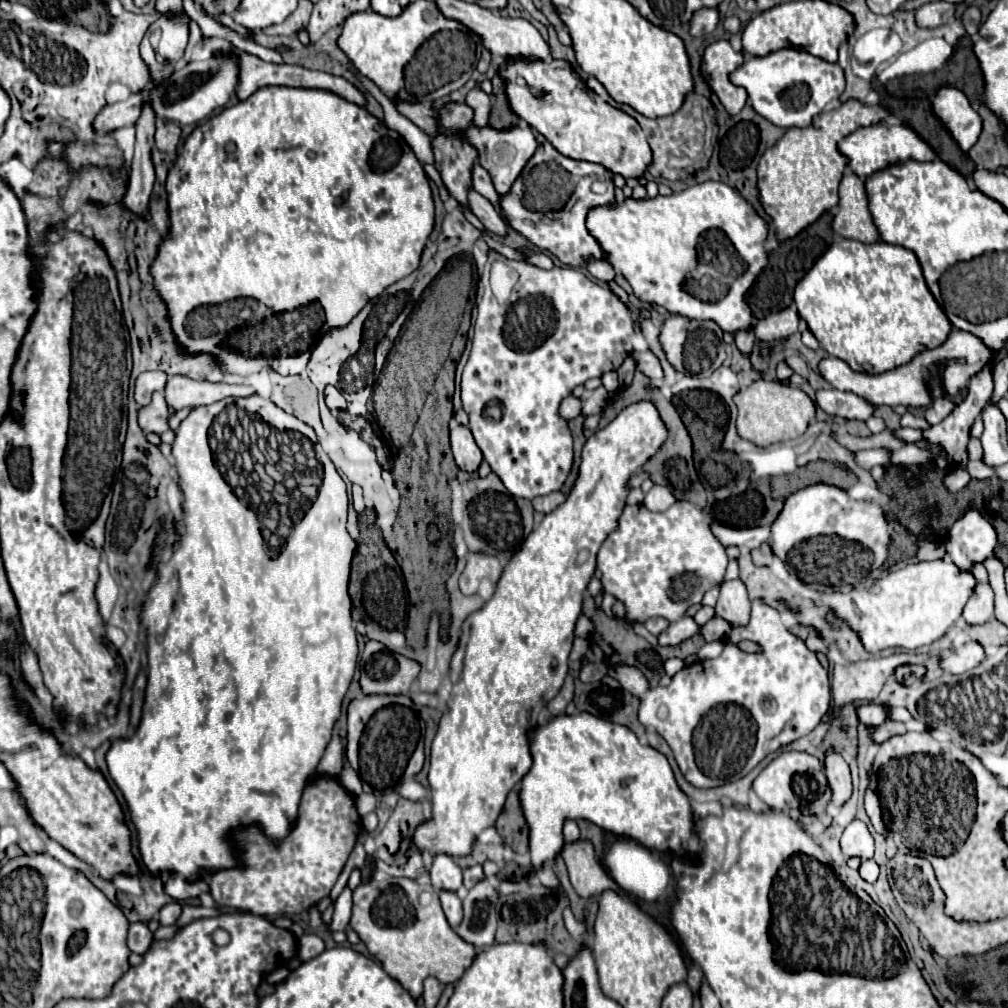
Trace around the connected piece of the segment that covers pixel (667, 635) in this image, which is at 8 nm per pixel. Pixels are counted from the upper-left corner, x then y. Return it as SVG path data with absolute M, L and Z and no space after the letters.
M682 617L680 621L670 623L670 627L658 637L660 645L678 645L690 637L694 637L700 631L696 621L692 617Z

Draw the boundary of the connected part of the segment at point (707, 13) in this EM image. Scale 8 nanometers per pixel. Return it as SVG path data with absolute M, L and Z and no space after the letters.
M700 9L690 19L690 35L702 37L706 33L712 33L718 25L718 11L716 9Z

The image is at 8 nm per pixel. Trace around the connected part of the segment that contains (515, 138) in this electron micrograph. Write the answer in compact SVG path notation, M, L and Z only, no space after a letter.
M470 127L468 131L460 131L460 135L464 135L464 139L468 139L468 143L472 143L472 147L476 147L478 151L478 163L490 173L494 189L500 195L506 195L512 187L512 183L516 181L516 177L520 175L520 171L524 169L524 163L528 163L528 159L534 155L536 151L536 139L534 139L534 131L530 127L514 127L508 131L498 131L492 127Z

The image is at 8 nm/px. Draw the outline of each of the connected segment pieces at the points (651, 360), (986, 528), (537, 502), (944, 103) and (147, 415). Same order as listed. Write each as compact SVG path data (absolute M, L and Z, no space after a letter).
M632 351L632 357L636 361L636 369L640 369L644 375L650 379L662 379L662 367L652 351Z
M968 509L966 515L950 529L946 553L952 563L960 567L960 571L970 571L976 563L994 555L996 541L994 527L976 509Z
M554 491L554 493L548 493L548 495L542 495L542 497L532 499L532 505L534 505L536 511L550 513L550 511L554 511L558 505L562 505L564 501L566 501L566 495L560 493L560 491Z
M954 87L938 89L932 97L932 113L942 121L962 151L968 151L978 141L982 121L962 91Z
M154 393L152 403L148 407L140 409L138 423L146 433L162 435L170 429L168 427L168 417L170 417L170 411L168 411L168 405L164 401L164 393Z

